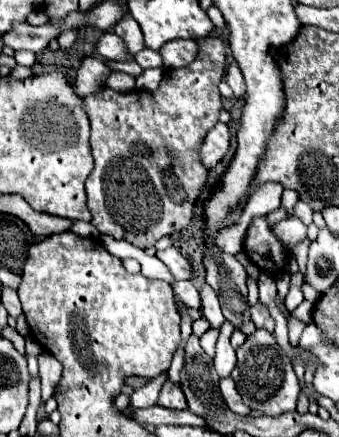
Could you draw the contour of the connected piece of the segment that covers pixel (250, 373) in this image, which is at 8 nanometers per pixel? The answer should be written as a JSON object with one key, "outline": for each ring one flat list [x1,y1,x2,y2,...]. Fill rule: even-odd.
{"outline":[[256,327,256,331,246,337,244,345,236,349,236,355,238,363,232,371,232,379,236,379,236,387,244,403,250,405,252,411,264,411,264,415,282,415,296,409,300,383,298,377,294,375,292,361,288,359,288,355,284,355,284,349,276,343,272,331]]}

